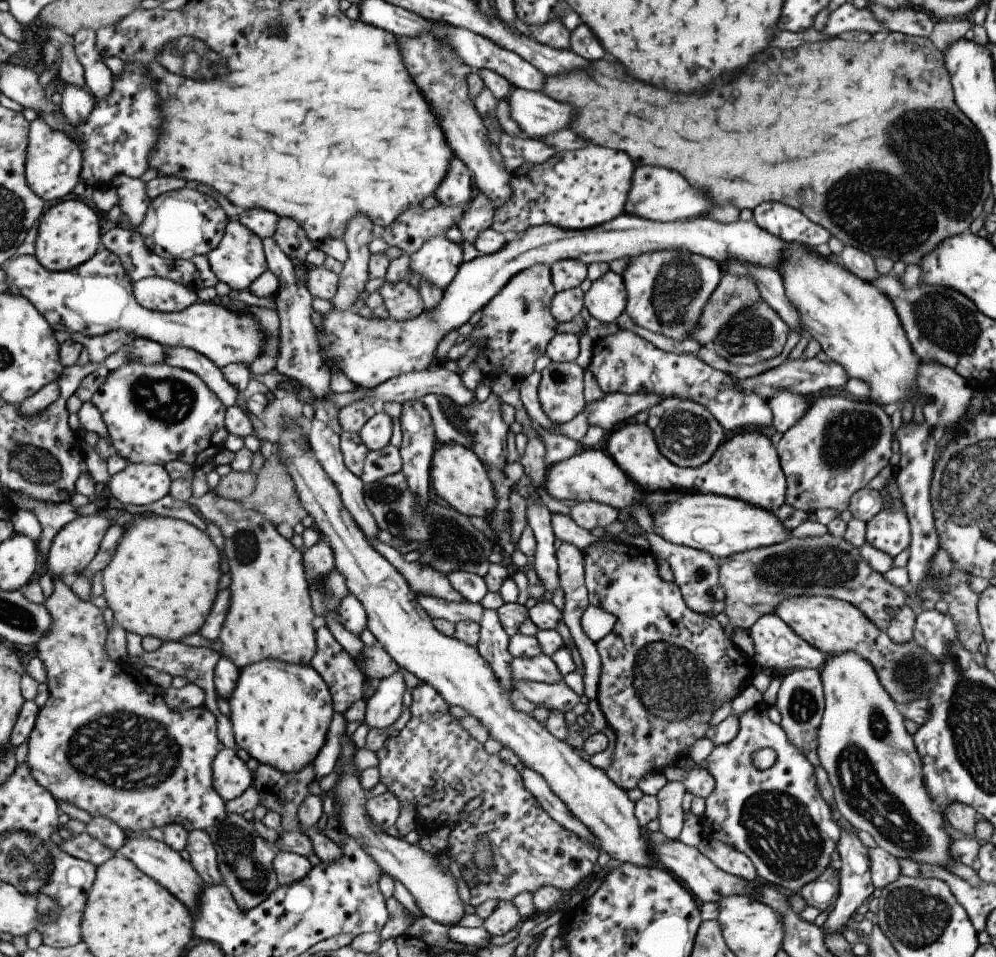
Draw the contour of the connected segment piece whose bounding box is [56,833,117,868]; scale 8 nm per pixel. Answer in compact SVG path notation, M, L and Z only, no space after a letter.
M88 833L77 835L72 839L64 837L62 845L56 848L72 853L76 858L85 860L98 868L117 854L113 848L105 846L103 842L99 842L97 838L93 838Z

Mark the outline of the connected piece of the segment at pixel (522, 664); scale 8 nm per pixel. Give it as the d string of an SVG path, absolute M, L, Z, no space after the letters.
M541 654L534 658L512 658L509 664L511 672L511 686L515 689L515 684L525 680L525 682L535 682L544 684L554 684L562 680L562 675L557 671L555 664L550 657Z

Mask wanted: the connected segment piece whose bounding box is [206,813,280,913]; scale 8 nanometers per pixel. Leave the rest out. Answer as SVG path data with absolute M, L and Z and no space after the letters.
M228 813L225 820L221 820L221 824L216 827L209 828L206 831L209 834L209 839L216 853L216 866L221 874L221 885L229 890L229 894L235 902L237 908L242 913L249 912L251 908L260 904L277 886L276 875L273 870L272 861L275 857L275 852L272 847L255 832L252 822L246 822L241 815Z

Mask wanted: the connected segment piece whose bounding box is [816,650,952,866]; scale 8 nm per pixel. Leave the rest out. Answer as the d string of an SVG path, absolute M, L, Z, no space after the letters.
M849 650L827 655L818 673L824 710L817 730L816 752L819 765L825 770L830 783L835 808L843 820L847 820L855 831L867 832L878 848L897 859L910 859L917 864L951 864L949 844L952 840L942 828L945 822L943 813L933 808L933 802L929 802L913 738L907 734L903 726L904 718L879 683L875 670L865 658Z

